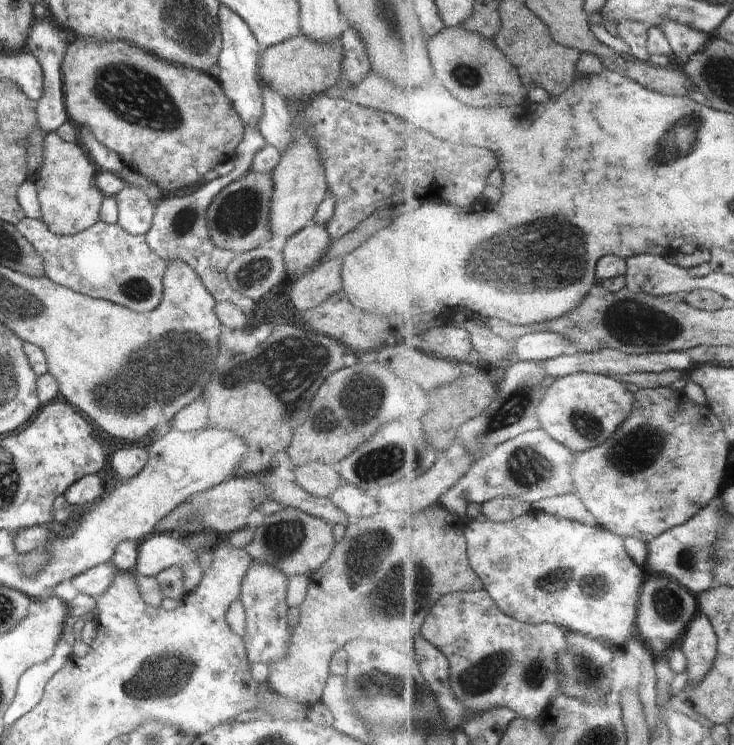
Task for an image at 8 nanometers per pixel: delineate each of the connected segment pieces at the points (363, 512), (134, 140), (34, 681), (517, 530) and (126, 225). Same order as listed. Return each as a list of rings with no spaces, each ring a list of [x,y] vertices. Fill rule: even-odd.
[[[346,482],[342,484],[342,488],[338,488],[329,497],[348,518],[366,518],[366,516],[372,516],[378,512],[379,502],[370,498],[366,492],[354,488]]]
[[[74,37],[67,46],[64,58],[61,62],[61,77],[63,78],[63,95],[66,112],[69,114],[70,121],[74,124],[87,126],[91,133],[96,137],[98,142],[113,150],[125,162],[125,165],[146,176],[147,180],[156,183],[164,195],[172,194],[178,188],[196,184],[202,180],[204,174],[215,168],[217,164],[225,163],[227,160],[234,158],[234,150],[242,140],[245,128],[240,120],[239,114],[230,104],[228,97],[224,94],[220,83],[216,78],[208,73],[175,65],[143,51],[140,47],[126,41],[102,41],[96,38]]]
[[[60,638],[55,653],[48,660],[36,663],[24,671],[17,684],[14,700],[3,716],[6,728],[11,727],[19,718],[38,706],[46,683],[64,666],[68,655],[72,653],[72,647]]]
[[[530,512],[514,522],[490,522],[490,520],[472,520],[466,528],[466,536],[470,542],[470,562],[488,588],[494,600],[506,614],[532,624],[556,624],[582,632],[586,636],[602,638],[606,644],[622,646],[626,644],[638,620],[638,606],[649,571],[641,567],[626,550],[626,539],[606,527],[598,524],[590,526],[580,524],[568,518],[558,518],[546,512]]]
[[[126,186],[115,196],[119,208],[118,224],[131,235],[145,235],[152,226],[155,206],[144,189]]]

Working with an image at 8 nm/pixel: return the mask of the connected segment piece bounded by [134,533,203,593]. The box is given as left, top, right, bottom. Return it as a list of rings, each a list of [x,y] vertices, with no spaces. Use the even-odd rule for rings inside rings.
[[[152,533],[138,543],[138,558],[134,574],[154,577],[172,565],[183,568],[186,593],[196,590],[203,577],[198,564],[197,544],[180,541],[168,533]]]

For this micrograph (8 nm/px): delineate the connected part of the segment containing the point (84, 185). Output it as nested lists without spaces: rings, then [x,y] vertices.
[[[55,132],[43,140],[43,159],[34,178],[41,204],[42,220],[57,235],[81,233],[101,220],[101,202],[106,196],[96,186],[98,168],[76,143],[63,141]]]

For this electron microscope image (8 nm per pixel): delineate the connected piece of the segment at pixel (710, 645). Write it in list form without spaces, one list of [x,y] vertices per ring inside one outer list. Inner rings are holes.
[[[705,610],[698,612],[698,618],[690,622],[690,630],[686,630],[684,650],[690,658],[690,672],[694,680],[704,678],[718,656],[718,634],[714,630],[714,623]]]

